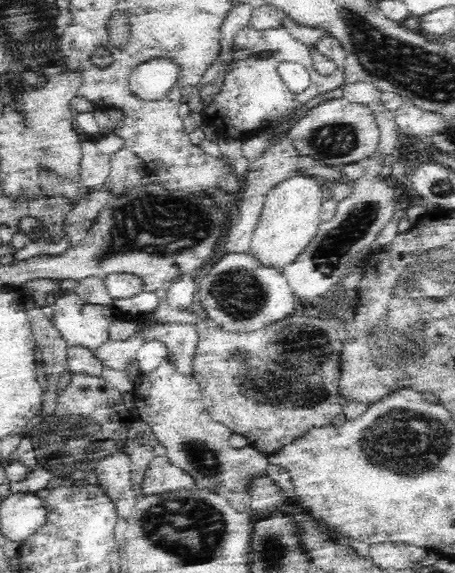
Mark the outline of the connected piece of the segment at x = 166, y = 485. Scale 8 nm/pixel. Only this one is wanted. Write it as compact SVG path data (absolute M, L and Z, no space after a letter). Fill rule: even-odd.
M167 455L154 456L144 474L142 495L157 494L196 486L195 476L173 464Z

